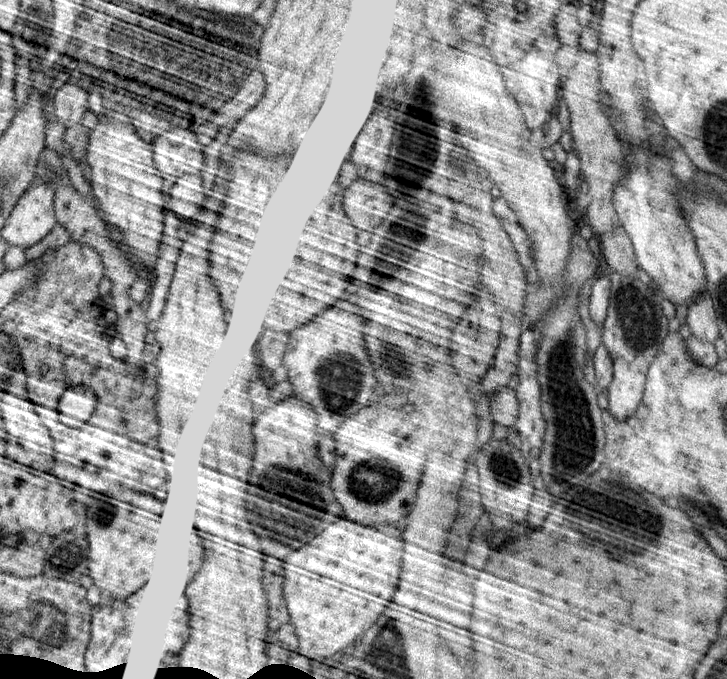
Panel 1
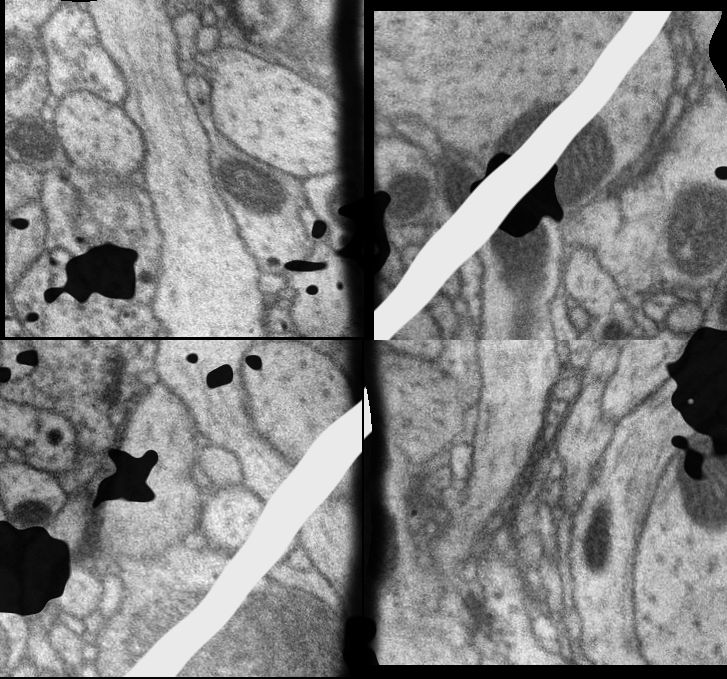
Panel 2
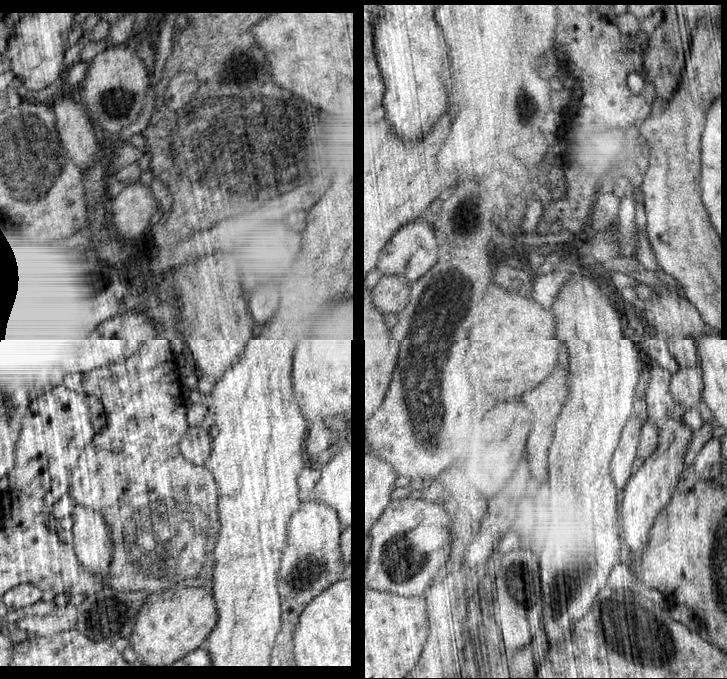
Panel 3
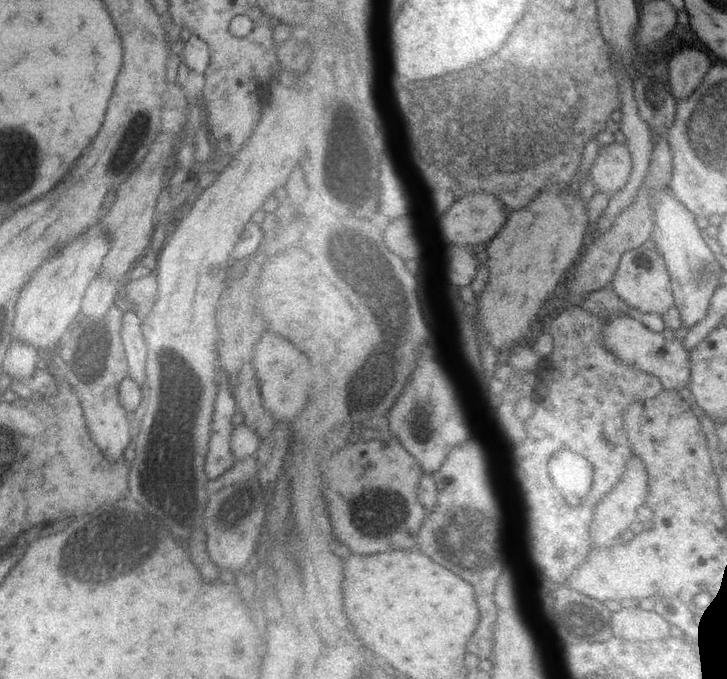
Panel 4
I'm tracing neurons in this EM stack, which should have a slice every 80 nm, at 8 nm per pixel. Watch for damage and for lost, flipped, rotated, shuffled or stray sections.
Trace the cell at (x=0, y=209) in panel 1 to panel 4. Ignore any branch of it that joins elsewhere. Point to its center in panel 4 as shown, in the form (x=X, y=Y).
(x=695, y=275)

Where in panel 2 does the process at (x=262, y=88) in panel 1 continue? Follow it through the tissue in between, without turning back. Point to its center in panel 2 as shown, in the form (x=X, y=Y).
(x=311, y=580)

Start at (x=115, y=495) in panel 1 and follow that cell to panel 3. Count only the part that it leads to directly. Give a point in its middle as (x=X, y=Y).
(x=173, y=622)

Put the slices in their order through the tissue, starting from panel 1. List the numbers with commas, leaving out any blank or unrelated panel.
1, 4, 2, 3

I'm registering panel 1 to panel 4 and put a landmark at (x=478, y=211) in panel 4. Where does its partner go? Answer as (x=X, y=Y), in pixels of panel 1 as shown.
(x=181, y=149)

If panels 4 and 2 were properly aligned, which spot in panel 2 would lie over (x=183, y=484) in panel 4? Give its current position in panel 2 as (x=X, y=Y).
(x=505, y=242)

